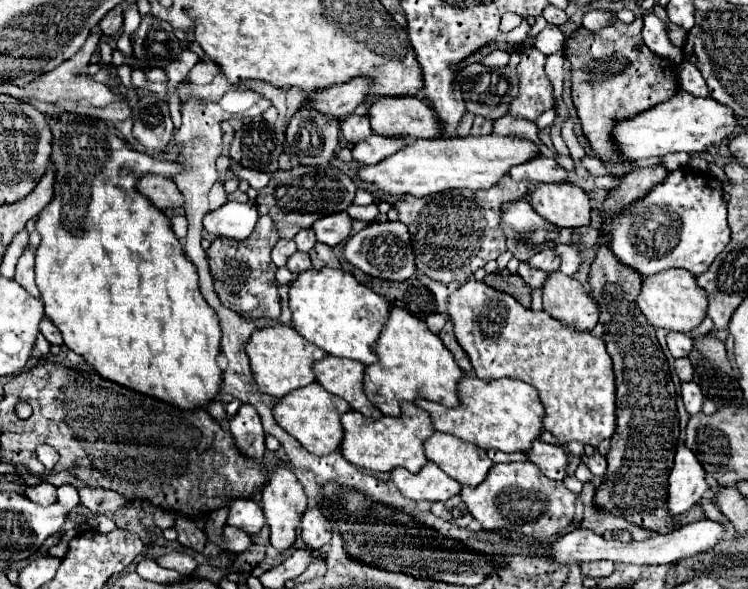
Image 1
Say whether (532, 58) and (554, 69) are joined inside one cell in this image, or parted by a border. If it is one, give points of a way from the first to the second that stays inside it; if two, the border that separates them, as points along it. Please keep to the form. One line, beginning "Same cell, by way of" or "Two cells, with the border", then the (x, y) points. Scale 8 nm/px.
Two cells, with the border (547, 56), (545, 72), (547, 78), (551, 82), (551, 85), (553, 86), (553, 97), (556, 102)

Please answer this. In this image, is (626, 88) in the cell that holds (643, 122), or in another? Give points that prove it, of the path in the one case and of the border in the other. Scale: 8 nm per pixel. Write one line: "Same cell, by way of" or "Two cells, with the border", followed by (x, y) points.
Two cells, with the border (614, 126), (622, 119), (627, 119), (637, 115), (639, 112), (647, 111), (650, 107), (654, 107), (654, 105), (664, 101)

